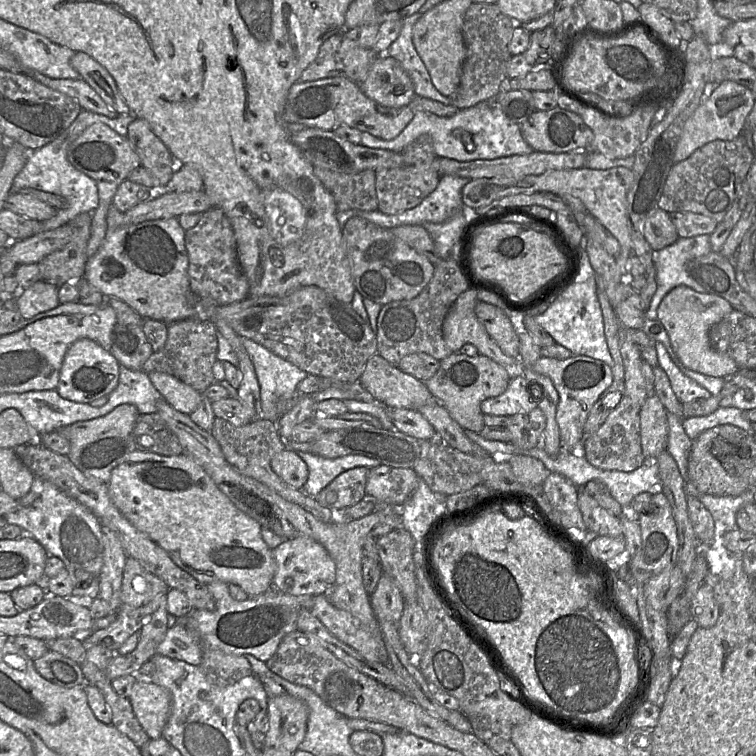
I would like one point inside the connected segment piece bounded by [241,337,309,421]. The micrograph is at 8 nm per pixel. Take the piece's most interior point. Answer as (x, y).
(278, 378)

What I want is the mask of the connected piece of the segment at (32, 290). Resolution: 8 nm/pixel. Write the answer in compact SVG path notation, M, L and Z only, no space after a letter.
M39 280L32 286L20 289L15 296L23 319L31 319L39 313L56 308L59 304L58 286Z

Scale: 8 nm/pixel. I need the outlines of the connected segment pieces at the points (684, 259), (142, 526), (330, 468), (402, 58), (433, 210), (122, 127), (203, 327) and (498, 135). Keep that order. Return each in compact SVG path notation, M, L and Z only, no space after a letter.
M709 235L679 238L672 245L653 252L657 288L645 312L645 319L657 320L657 309L660 302L676 286L684 285L696 292L705 293L705 289L688 273L687 264L711 252Z
M135 450L111 471L108 481L108 491L114 505L128 521L139 531L148 535L150 539L156 542L168 553L175 564L188 572L199 582L210 584L212 582L221 581L238 584L250 596L263 594L273 587L273 577L276 564L273 556L273 550L268 547L262 537L262 526L256 520L239 510L232 503L232 501L216 486L206 471L190 456L184 453L174 456L164 456L152 452Z
M296 451L308 466L309 474L302 490L316 497L341 473L355 468L375 468L382 463L374 458L363 455L346 455L334 459L324 458L311 452Z
M419 10L403 19L399 36L384 55L389 55L400 62L401 67L407 72L414 84L416 97L452 104L450 97L442 95L434 87L429 72L413 44L413 27L420 17Z
M443 175L440 179L439 185L437 188L426 197L421 204L412 208L410 210L404 211L399 214L387 215L382 213L379 210L376 211L361 211L361 210L347 210L337 213L337 218L341 229L344 227L345 223L351 217L360 217L363 218L377 226L380 226L385 229L392 229L398 226L405 225L424 225L426 223L444 223L454 215L456 215L460 210L463 210L464 205L462 202L462 190L463 187L470 181L471 179L453 176L453 175Z
M82 109L70 127L60 136L40 149L29 152L29 157L25 166L13 181L12 192L36 189L61 196L66 200L66 206L59 209L55 216L42 221L41 232L49 231L67 224L81 213L93 213L99 205L96 182L83 172L77 170L68 160L68 149L70 144L86 128L99 122L106 124L119 135L127 137L128 126L135 118L133 114L119 114L116 118L111 119L104 115Z
M198 317L186 318L168 324L168 337L164 348L153 352L142 366L142 371L164 372L188 384L200 393L204 393L215 383L212 372L217 360L218 329L212 321Z
M498 98L459 110L452 117L439 117L430 112L417 111L412 121L394 139L383 140L362 132L361 144L369 148L402 151L423 135L429 135L432 138L437 157L457 161L490 160L516 154L530 154L534 151L525 141L520 126L502 111Z

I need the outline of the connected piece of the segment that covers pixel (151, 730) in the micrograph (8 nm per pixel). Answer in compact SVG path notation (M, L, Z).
M138 679L128 697L134 714L150 739L162 737L171 707L171 695L150 680Z

